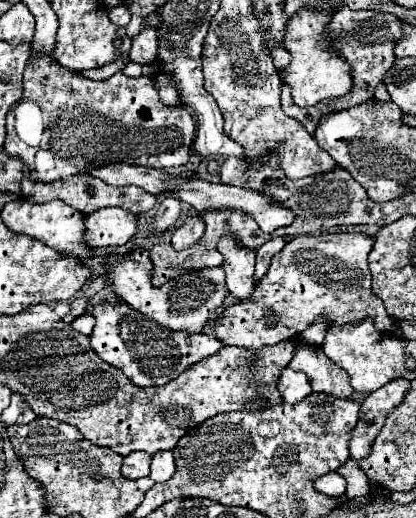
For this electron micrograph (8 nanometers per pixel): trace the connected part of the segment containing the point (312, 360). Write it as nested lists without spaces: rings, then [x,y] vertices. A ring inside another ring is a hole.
[[[299,335],[291,339],[295,343],[293,357],[289,361],[289,369],[301,371],[307,375],[311,389],[317,393],[327,393],[339,399],[347,399],[353,395],[353,387],[349,383],[349,375],[345,369],[335,365],[321,347],[305,343]]]

